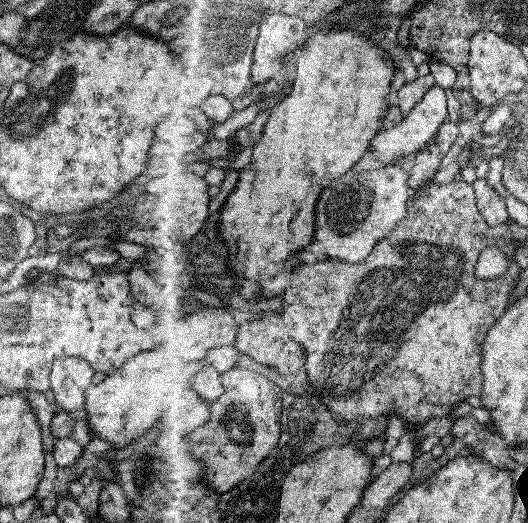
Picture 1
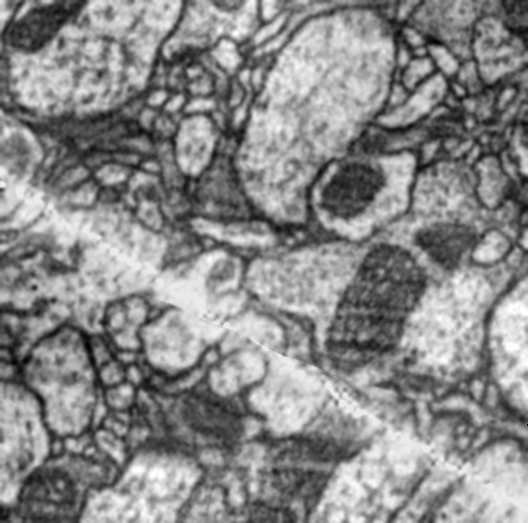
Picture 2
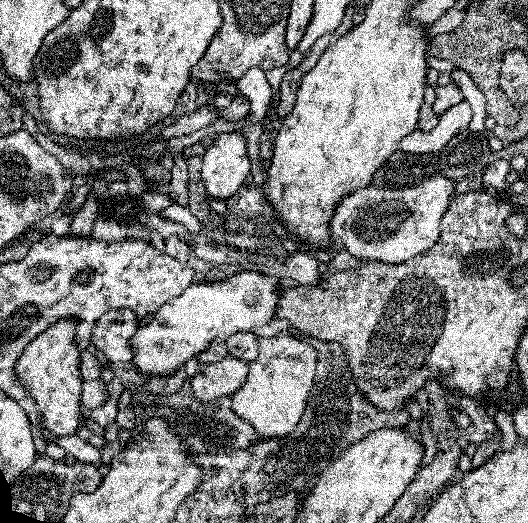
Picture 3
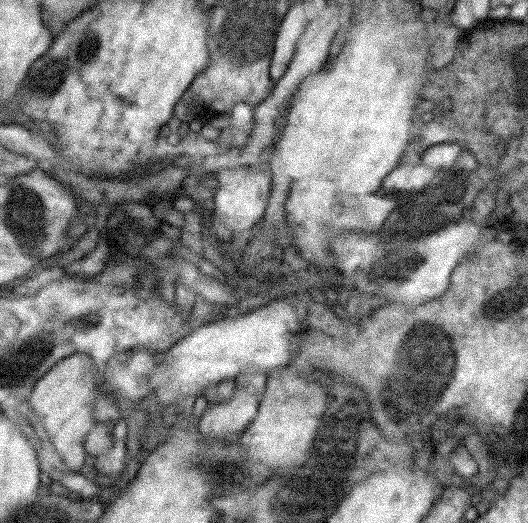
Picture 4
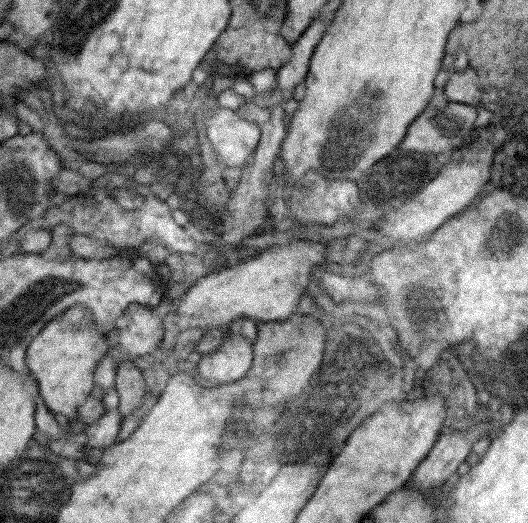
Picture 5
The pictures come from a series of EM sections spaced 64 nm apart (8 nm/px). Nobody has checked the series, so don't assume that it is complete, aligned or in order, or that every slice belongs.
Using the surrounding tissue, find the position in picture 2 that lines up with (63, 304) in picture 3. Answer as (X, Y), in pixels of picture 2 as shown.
(81, 292)

